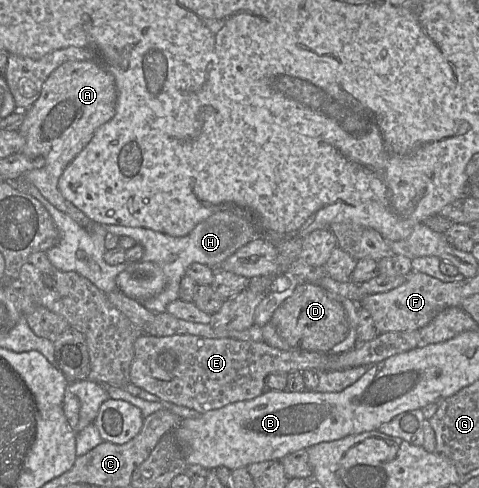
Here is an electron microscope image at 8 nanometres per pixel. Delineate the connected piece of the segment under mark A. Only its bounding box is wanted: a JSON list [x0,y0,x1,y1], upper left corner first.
[18,61,117,230]

